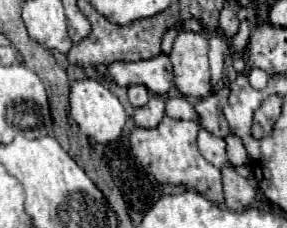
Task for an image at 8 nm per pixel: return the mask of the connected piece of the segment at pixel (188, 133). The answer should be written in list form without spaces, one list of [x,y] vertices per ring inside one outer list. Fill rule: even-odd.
[[[165,116],[157,128],[135,128],[129,136],[131,152],[137,162],[155,176],[161,184],[183,184],[213,202],[223,202],[221,190],[221,170],[211,166],[197,150],[199,124],[195,120],[177,120]]]

